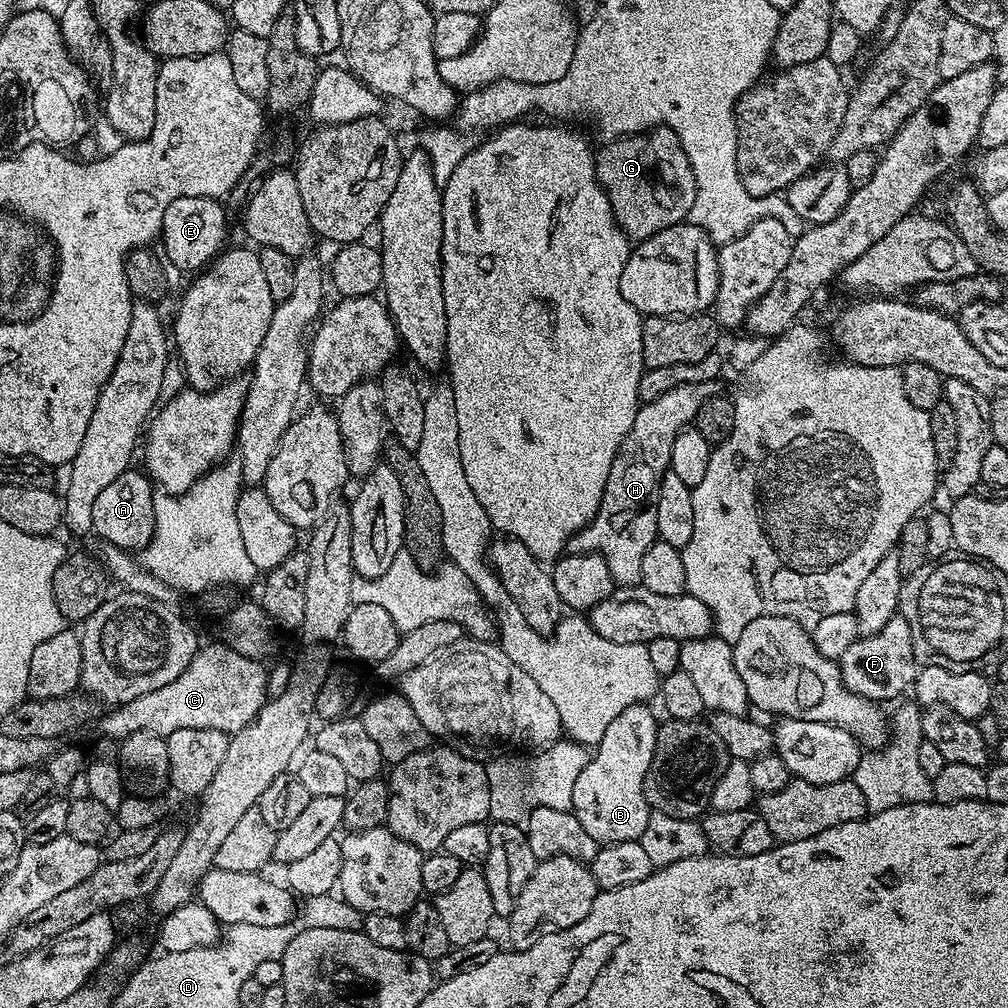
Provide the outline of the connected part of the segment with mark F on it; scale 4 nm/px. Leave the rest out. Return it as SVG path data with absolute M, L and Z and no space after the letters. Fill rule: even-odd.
M898 614L890 618L890 622L886 622L886 626L878 630L878 634L861 636L854 642L854 646L847 648L846 654L842 654L838 663L840 677L854 694L877 702L899 701L904 696L903 692L915 685L918 671L914 642L906 618Z

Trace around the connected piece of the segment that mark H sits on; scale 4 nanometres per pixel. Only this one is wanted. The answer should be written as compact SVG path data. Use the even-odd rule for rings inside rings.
M680 384L666 390L662 398L654 398L654 402L637 408L634 426L630 426L630 434L626 434L610 466L598 514L587 528L570 538L567 555L597 552L610 566L613 585L640 584L642 557L658 538L658 490L662 478L670 471L670 450L674 447L674 438L678 438L678 434L695 421L698 406L702 406L709 394L708 384Z

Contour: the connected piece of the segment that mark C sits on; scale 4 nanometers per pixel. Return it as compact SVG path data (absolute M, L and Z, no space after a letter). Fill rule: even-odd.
M227 642L208 644L194 654L190 666L174 678L162 690L150 690L142 698L134 698L125 704L115 705L101 715L101 737L113 742L125 740L130 734L149 732L155 736L168 737L174 730L222 730L229 734L241 732L262 710L269 699L268 674L265 665L251 660Z

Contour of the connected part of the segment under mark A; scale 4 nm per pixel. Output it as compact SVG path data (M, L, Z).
M129 470L118 474L118 478L114 478L114 482L110 482L110 486L106 486L106 490L94 498L92 532L100 535L99 539L103 543L136 554L151 542L155 529L154 485L143 471Z

